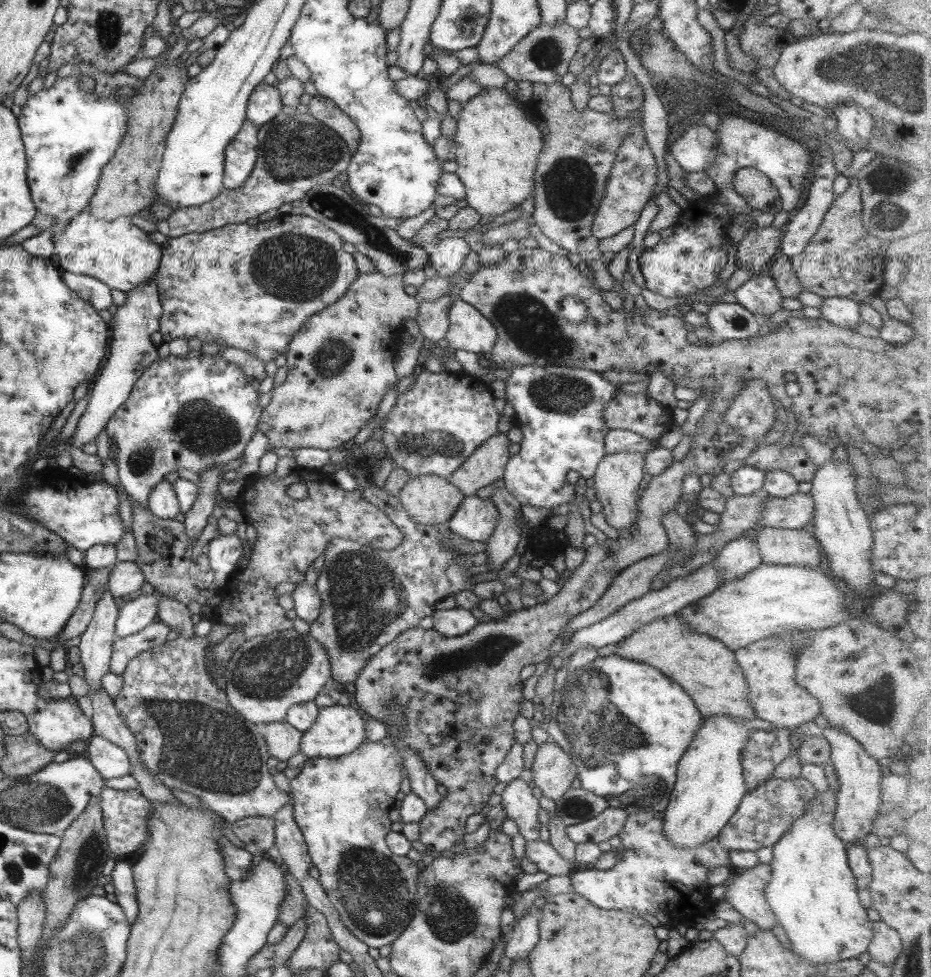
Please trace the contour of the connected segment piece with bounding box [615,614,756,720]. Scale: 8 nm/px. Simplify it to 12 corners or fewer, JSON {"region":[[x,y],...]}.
{"region":[[677,615],[640,626],[615,653],[686,690],[703,719],[756,718],[721,640]]}

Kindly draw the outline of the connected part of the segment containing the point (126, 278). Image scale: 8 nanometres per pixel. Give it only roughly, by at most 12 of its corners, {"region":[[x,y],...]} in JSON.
{"region":[[90,208],[52,234],[61,272],[124,293],[152,281],[161,246],[131,217]]}

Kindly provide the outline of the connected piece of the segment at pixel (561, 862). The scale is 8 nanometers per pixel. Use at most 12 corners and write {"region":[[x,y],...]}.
{"region":[[540,839],[527,841],[525,856],[540,871],[569,875],[575,862]]}

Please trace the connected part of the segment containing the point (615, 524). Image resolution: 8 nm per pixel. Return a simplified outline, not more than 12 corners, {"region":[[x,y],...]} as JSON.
{"region":[[643,453],[604,455],[593,477],[606,522],[637,521]]}

